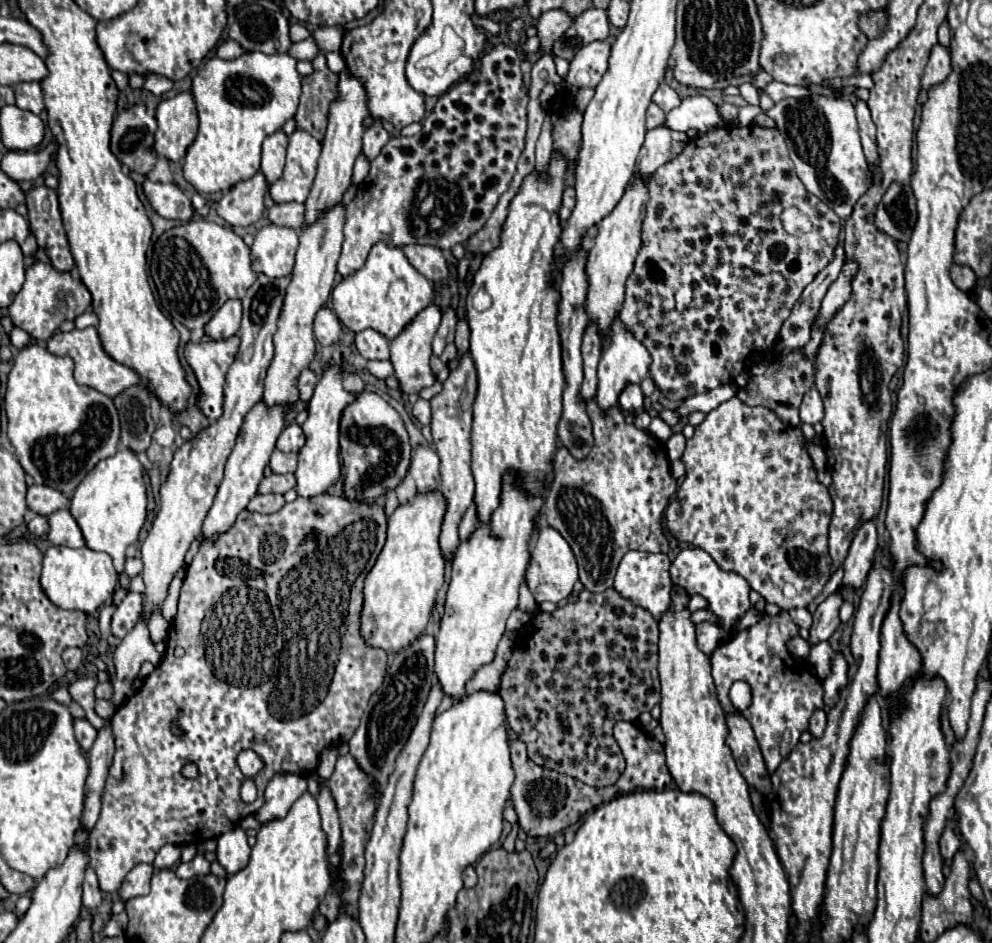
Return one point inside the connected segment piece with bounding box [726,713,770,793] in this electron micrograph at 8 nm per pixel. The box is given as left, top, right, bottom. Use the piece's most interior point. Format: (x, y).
(741, 740)

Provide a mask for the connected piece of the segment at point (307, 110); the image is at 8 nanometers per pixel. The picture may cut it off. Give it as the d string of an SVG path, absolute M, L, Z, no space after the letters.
M324 53L314 57L312 65L314 73L302 79L302 97L294 119L298 123L298 129L304 129L314 139L324 141L330 105L340 97L336 91L338 75L328 69Z

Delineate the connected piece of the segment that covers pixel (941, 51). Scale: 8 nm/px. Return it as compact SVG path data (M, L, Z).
M942 45L932 47L930 53L930 61L924 69L924 77L922 77L922 89L918 95L918 105L924 105L924 99L928 99L928 91L932 87L936 87L936 83L944 83L944 79L948 79L952 67L950 67L950 53L948 49L944 49Z

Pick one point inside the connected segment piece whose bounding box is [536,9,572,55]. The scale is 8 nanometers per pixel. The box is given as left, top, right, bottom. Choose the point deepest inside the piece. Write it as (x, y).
(551, 25)

